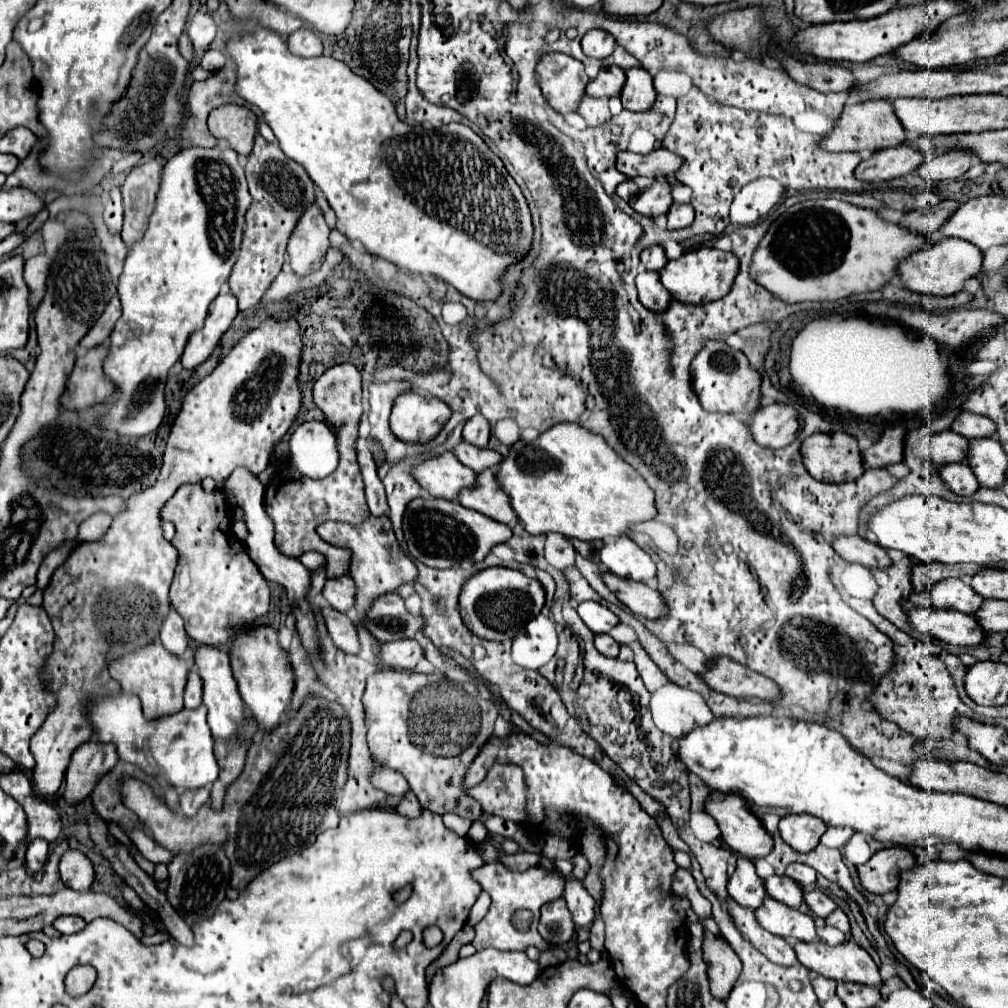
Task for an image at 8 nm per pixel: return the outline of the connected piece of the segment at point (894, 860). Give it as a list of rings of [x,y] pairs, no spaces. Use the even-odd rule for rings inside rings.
[[[894,846],[876,852],[866,864],[856,866],[864,890],[872,894],[892,892],[898,886],[898,874],[914,866],[914,854],[908,848]]]

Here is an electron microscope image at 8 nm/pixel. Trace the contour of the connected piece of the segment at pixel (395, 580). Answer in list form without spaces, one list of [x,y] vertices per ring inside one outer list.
[[[368,516],[360,526],[350,526],[346,522],[324,522],[316,528],[316,532],[330,544],[334,546],[346,546],[352,550],[352,562],[350,562],[350,576],[354,578],[358,586],[358,596],[356,596],[356,610],[358,618],[366,618],[366,610],[370,610],[370,602],[374,598],[388,594],[402,584],[414,582],[418,576],[416,564],[406,556],[394,536],[392,524],[386,516]]]

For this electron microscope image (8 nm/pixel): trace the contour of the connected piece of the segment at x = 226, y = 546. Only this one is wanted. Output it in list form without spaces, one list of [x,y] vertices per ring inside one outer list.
[[[202,484],[180,486],[162,508],[162,518],[176,526],[174,548],[178,550],[178,564],[170,588],[172,608],[182,616],[186,634],[210,646],[222,646],[230,640],[226,624],[234,628],[252,624],[270,606],[268,582],[246,554],[246,546],[230,530],[232,508],[222,490],[204,492]]]

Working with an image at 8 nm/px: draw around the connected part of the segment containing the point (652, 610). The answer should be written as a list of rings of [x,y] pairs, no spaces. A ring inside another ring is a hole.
[[[606,574],[604,580],[618,596],[618,600],[626,604],[634,614],[640,614],[648,620],[662,618],[662,614],[666,614],[666,602],[662,602],[662,594],[658,590],[648,588],[644,582],[626,580],[614,574]]]

